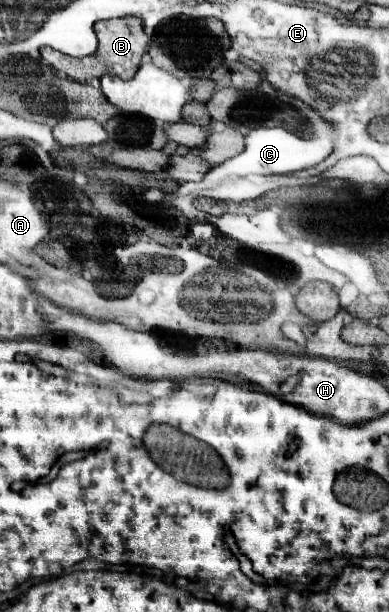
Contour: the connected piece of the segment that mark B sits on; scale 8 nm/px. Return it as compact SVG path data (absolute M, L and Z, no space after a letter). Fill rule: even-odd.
M120 17L120 19L108 19L108 21L98 21L94 25L96 35L98 35L98 49L90 57L84 59L72 59L68 55L62 55L60 51L54 51L50 47L42 47L40 55L42 59L52 65L60 75L72 77L78 81L90 81L94 77L102 75L118 75L122 79L132 79L140 67L140 59L148 49L148 37L144 33L142 21L138 17Z

